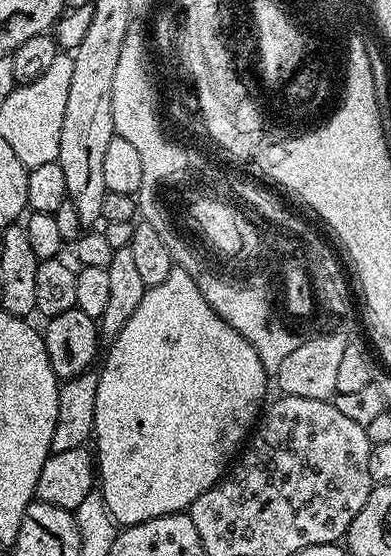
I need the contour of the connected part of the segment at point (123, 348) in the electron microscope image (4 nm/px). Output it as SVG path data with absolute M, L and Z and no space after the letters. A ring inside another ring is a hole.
M173 268L166 279L157 285L149 285L144 290L138 307L134 307L134 315L126 319L126 323L118 331L116 337L111 338L108 354L104 357L104 366L98 369L100 378L94 395L94 457L98 462L98 489L104 495L104 502L108 512L112 514L112 520L117 526L127 527L146 523L150 519L158 519L162 515L171 513L183 513L194 499L216 484L224 476L230 462L237 456L238 450L245 444L250 430L255 426L261 412L263 402L269 396L270 373L260 361L258 351L230 323L226 323L206 303L202 291L198 291L198 285L194 279L178 268Z

